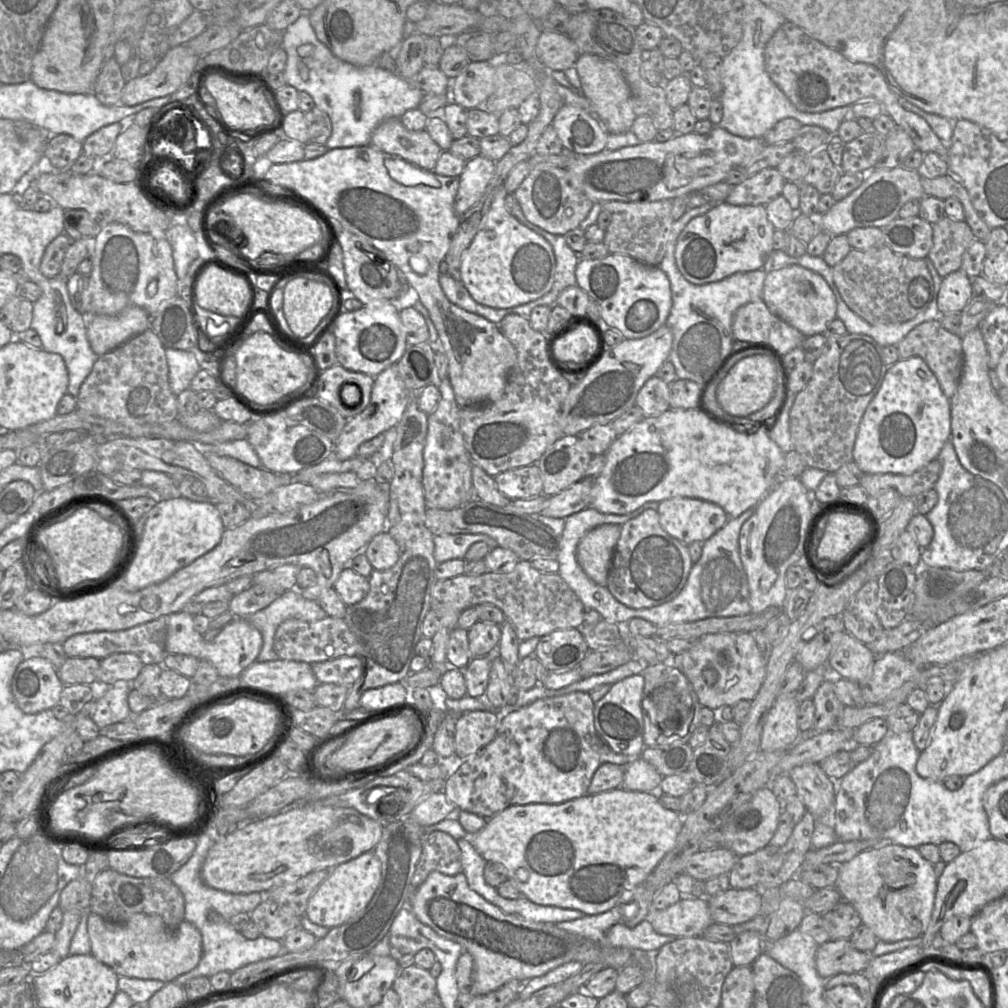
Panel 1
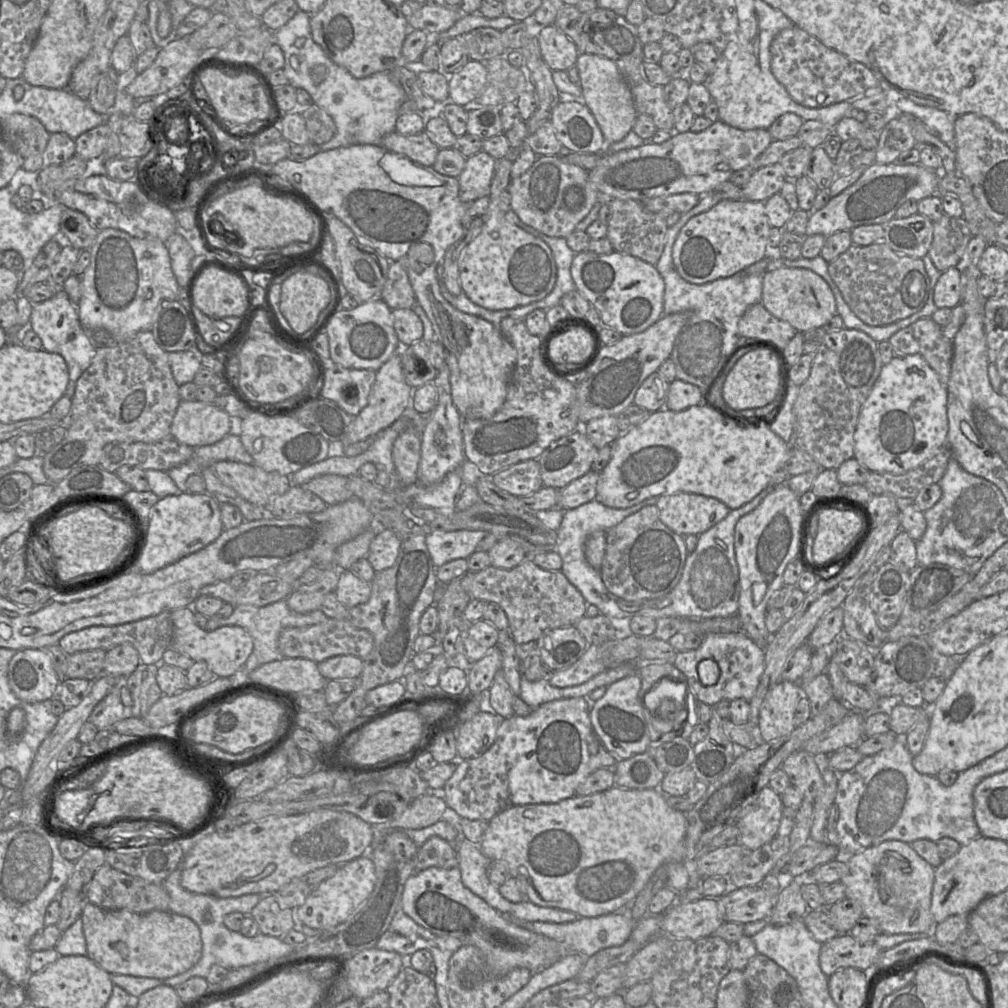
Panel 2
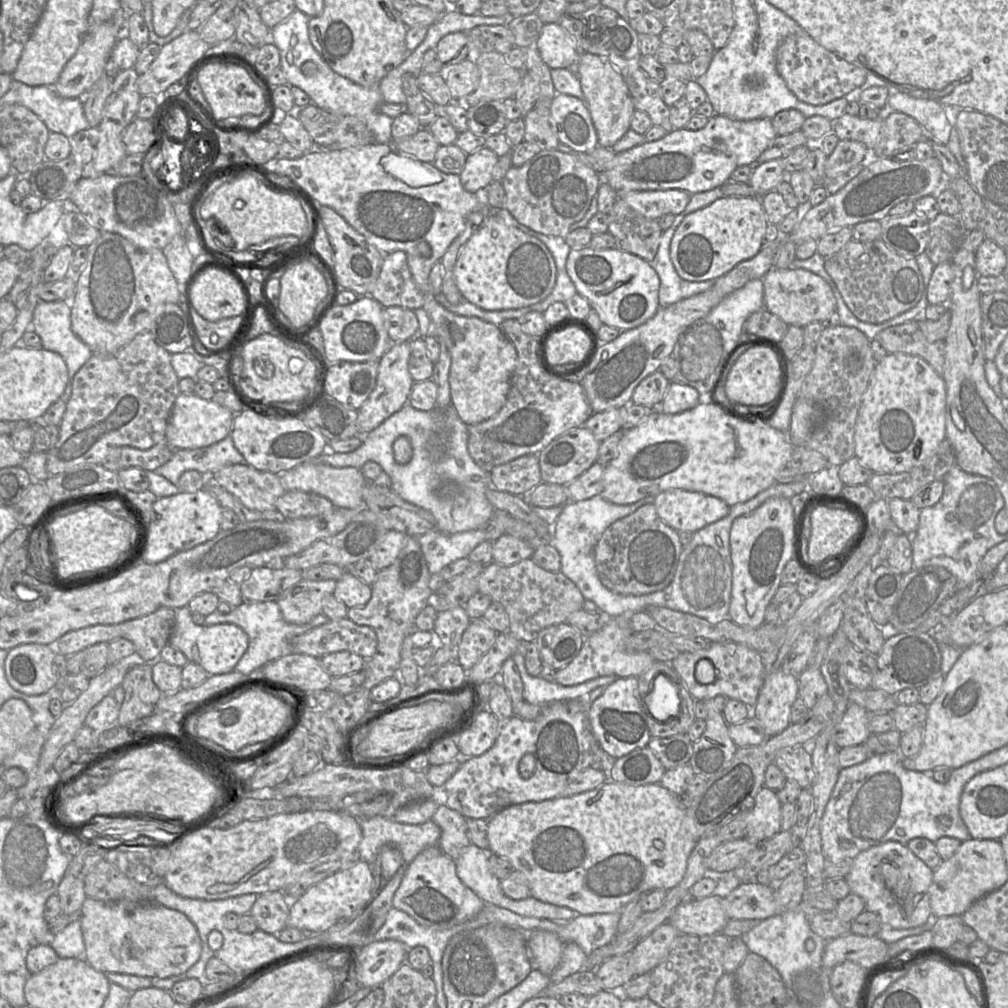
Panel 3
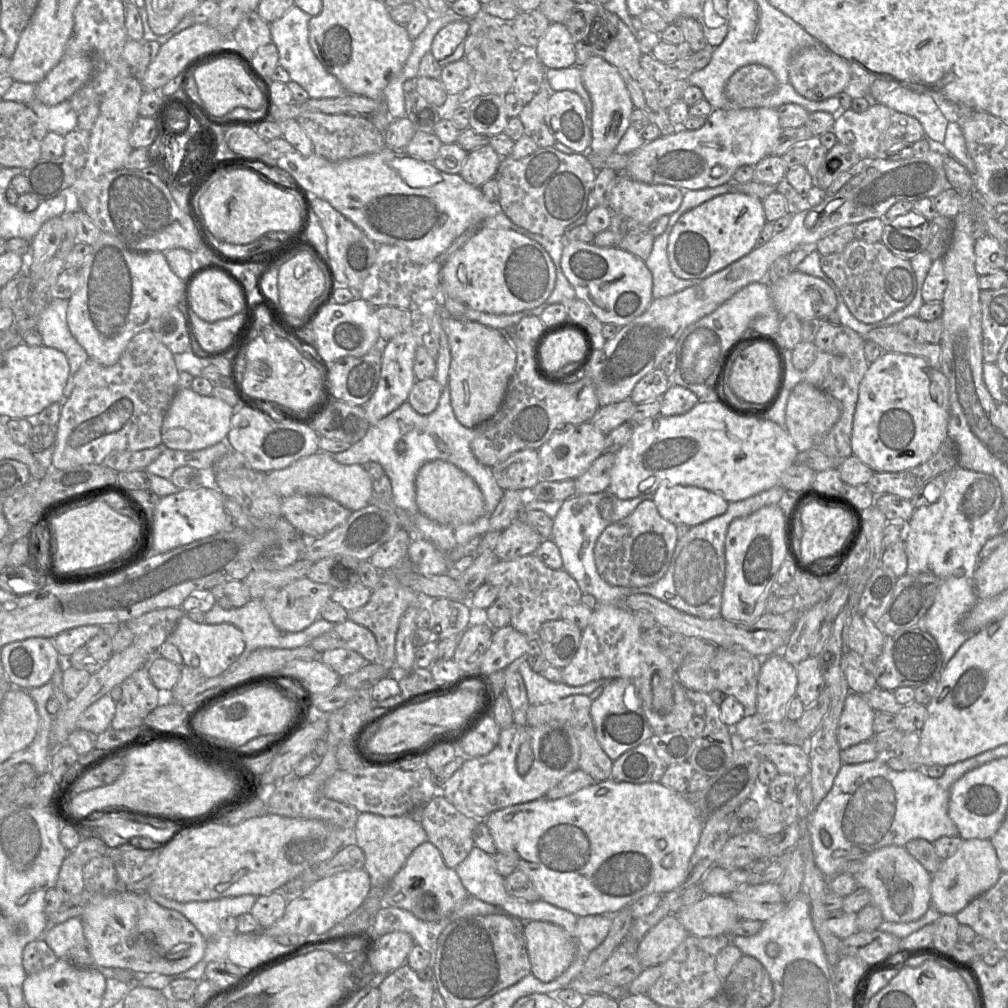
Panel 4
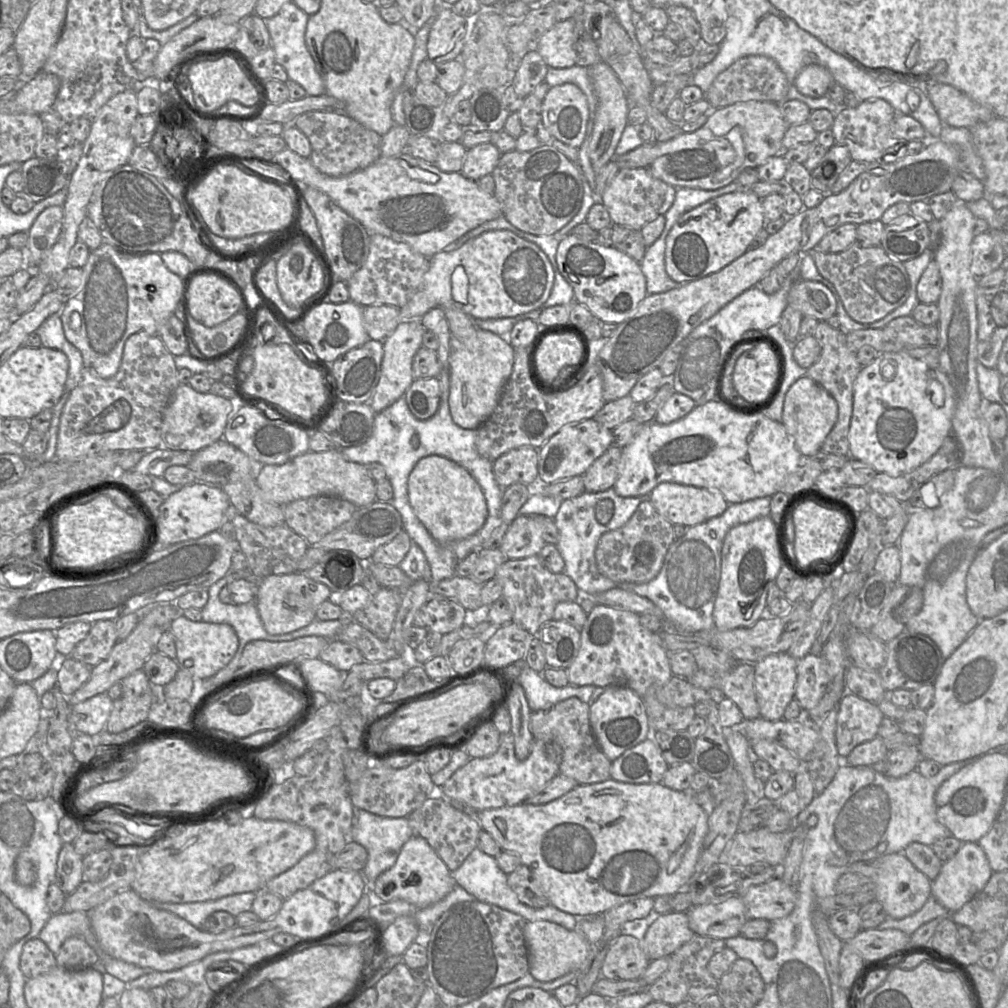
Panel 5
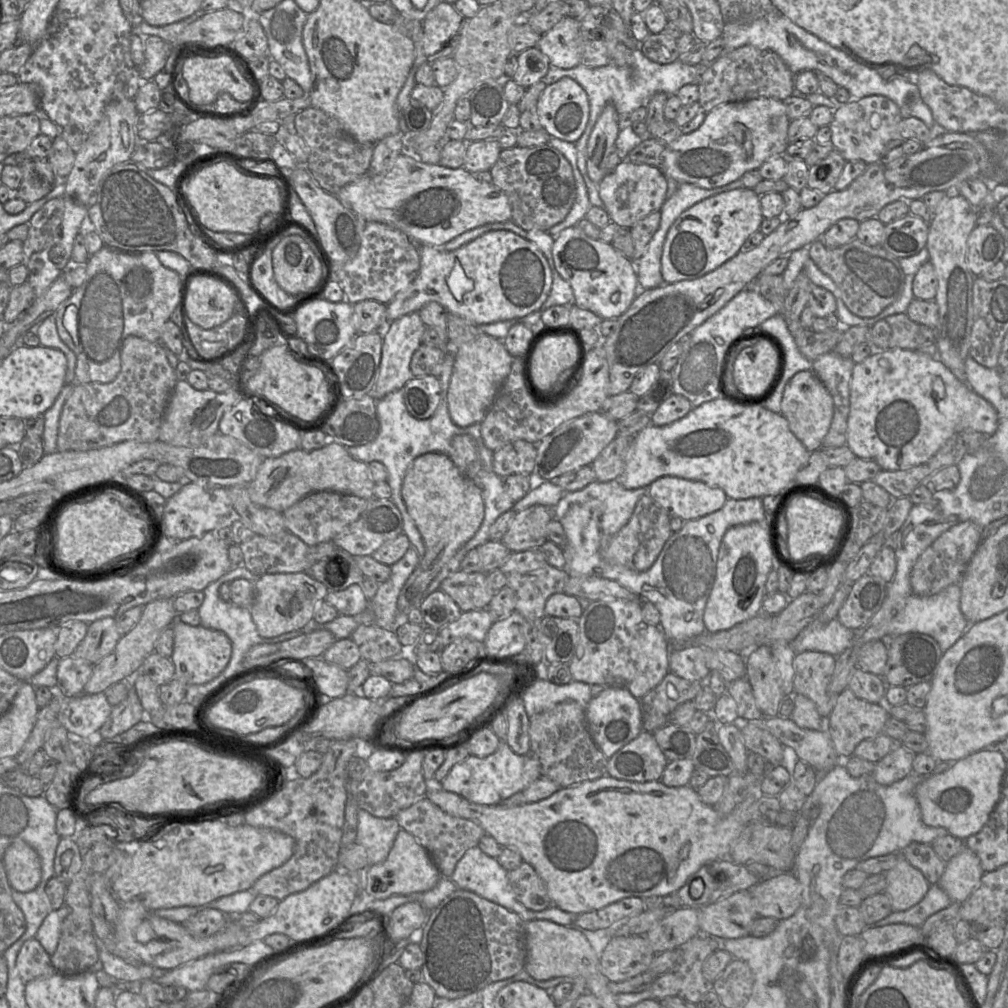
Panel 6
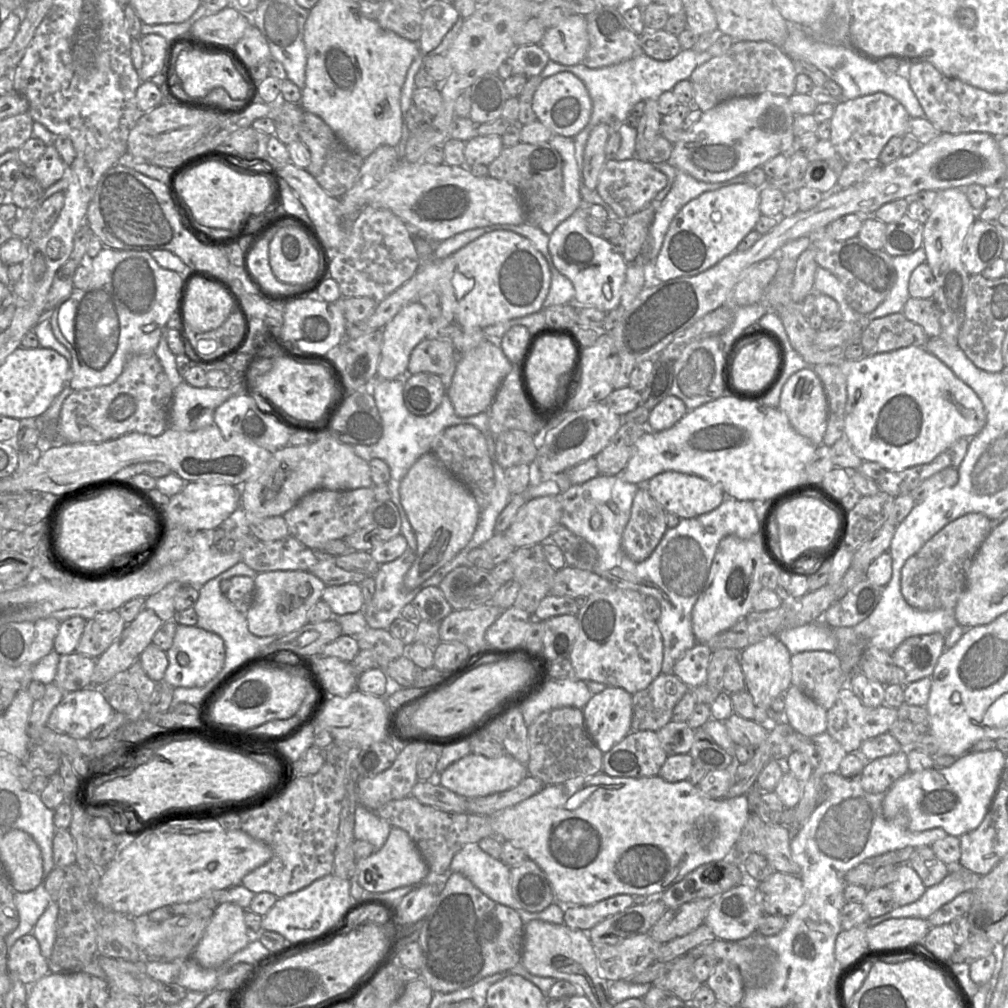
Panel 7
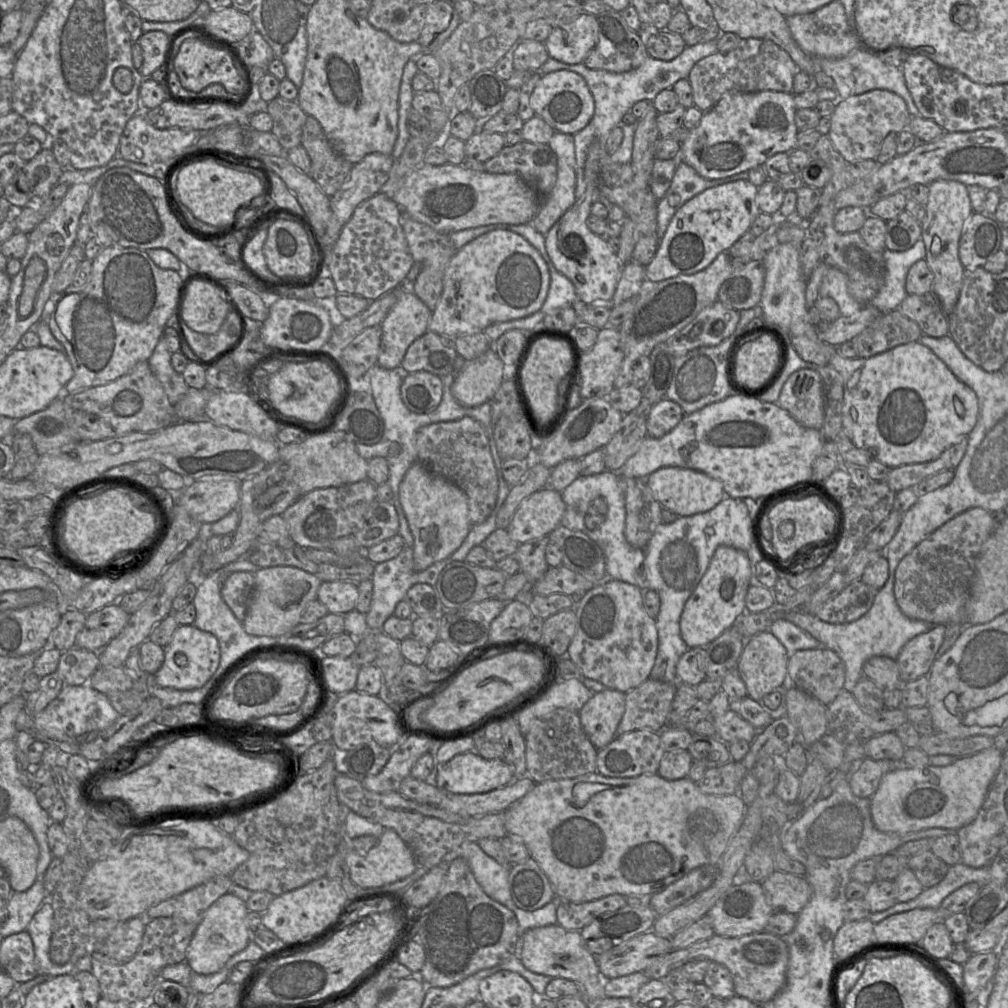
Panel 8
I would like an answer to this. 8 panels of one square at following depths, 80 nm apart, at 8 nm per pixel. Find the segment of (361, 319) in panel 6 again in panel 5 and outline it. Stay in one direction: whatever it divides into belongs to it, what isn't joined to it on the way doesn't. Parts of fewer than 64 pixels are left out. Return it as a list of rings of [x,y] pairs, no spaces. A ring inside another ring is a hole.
[[[370,305],[362,308],[362,321],[369,338],[383,342],[402,320],[395,306]]]

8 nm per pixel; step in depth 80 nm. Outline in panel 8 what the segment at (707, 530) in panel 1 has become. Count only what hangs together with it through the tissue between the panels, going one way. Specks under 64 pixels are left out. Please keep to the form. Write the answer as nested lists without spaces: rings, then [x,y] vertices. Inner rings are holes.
[[[660,468],[646,478],[646,483],[662,508],[673,511],[679,517],[709,511],[726,496],[720,481],[703,472],[688,468]]]

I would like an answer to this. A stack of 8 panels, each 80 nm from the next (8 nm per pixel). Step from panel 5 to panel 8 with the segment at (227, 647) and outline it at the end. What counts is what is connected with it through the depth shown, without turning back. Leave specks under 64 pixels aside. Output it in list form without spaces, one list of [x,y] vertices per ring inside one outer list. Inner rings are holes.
[[[179,625],[164,647],[164,662],[153,675],[153,684],[163,688],[194,690],[212,677],[220,663],[218,639],[211,633],[192,625]]]

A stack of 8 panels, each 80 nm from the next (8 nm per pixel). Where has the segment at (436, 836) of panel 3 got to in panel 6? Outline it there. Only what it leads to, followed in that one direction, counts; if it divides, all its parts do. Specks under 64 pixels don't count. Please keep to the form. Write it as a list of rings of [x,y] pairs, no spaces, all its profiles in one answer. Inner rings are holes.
[[[358,808],[356,841],[365,847],[368,866],[379,864],[387,858],[401,827],[395,817],[376,817]]]

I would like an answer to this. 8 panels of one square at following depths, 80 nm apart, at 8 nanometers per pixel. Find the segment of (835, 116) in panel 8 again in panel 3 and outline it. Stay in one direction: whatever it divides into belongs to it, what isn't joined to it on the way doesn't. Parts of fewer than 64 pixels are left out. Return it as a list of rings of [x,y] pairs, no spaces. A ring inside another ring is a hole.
[[[844,113],[833,123],[833,131],[839,140],[864,143],[871,151],[875,148],[882,128],[882,119],[862,119],[859,116]]]

